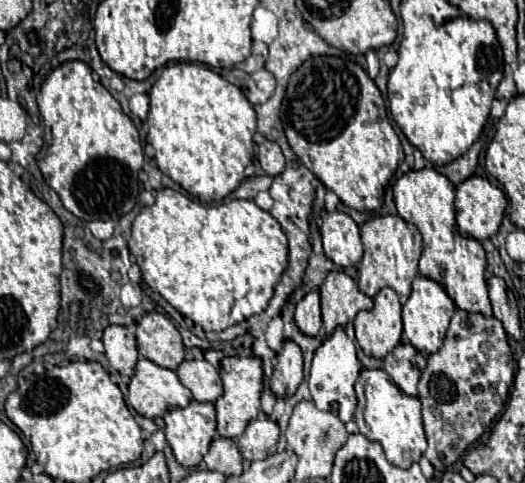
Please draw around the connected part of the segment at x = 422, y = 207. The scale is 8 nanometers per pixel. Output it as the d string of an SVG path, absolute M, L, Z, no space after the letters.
M427 166L419 172L411 170L403 174L395 182L393 194L395 194L399 216L405 222L413 224L423 236L419 274L441 284L459 310L481 312L483 316L491 316L491 302L487 296L487 282L485 282L485 250L481 242L463 238L459 234L459 228L455 224L453 184L445 176L435 172L435 168Z

